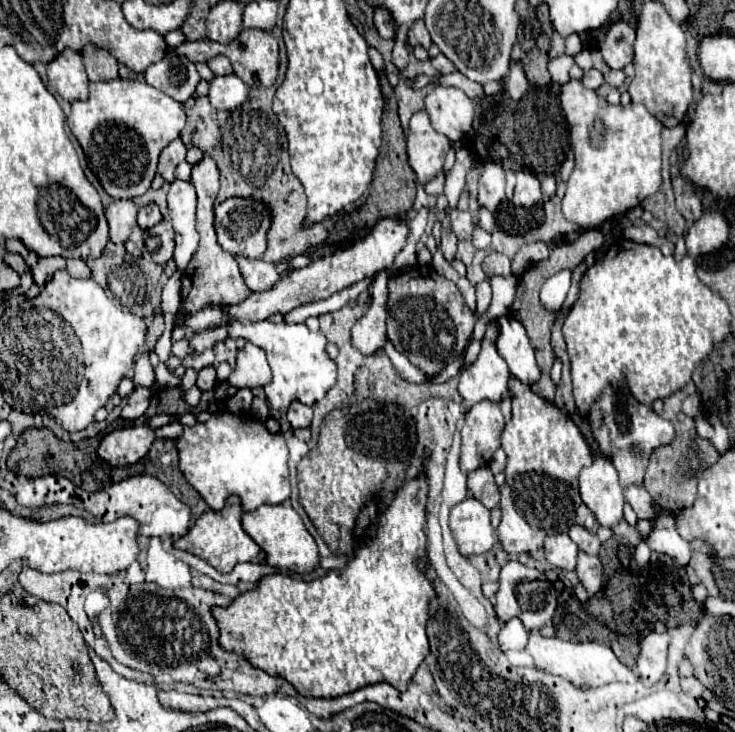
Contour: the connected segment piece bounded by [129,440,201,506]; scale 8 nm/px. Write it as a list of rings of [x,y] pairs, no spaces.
[[[163,440],[163,442],[155,442],[153,448],[151,448],[151,452],[153,452],[153,456],[147,456],[147,458],[153,458],[153,460],[143,460],[143,462],[139,462],[139,464],[135,464],[135,466],[129,466],[129,476],[153,474],[153,476],[157,476],[161,482],[165,482],[167,486],[171,486],[173,490],[185,492],[185,500],[181,498],[181,502],[185,502],[185,504],[189,504],[189,506],[195,506],[195,504],[201,500],[201,496],[197,494],[197,490],[191,490],[189,482],[187,482],[185,476],[179,472],[179,466],[177,466],[177,446],[175,446],[171,440]]]

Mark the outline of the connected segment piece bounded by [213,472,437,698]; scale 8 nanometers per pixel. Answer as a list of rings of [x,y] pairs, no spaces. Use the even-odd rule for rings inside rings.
[[[421,472],[419,478],[397,488],[393,498],[381,508],[377,508],[381,496],[371,498],[357,516],[355,538],[361,540],[361,544],[357,544],[353,560],[339,568],[339,572],[331,570],[311,582],[283,574],[265,576],[255,590],[239,594],[231,606],[213,608],[221,630],[221,646],[245,654],[253,666],[267,674],[285,678],[301,696],[339,698],[381,682],[405,692],[415,670],[429,654],[429,604],[437,598],[427,570],[419,566],[419,560],[427,560],[427,492],[427,478],[425,472]],[[369,526],[375,528],[373,536],[367,534]]]

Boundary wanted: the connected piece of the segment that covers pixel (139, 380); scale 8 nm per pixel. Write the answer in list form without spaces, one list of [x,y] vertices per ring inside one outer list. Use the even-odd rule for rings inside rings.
[[[141,354],[137,364],[135,364],[135,376],[133,376],[135,386],[145,386],[151,390],[153,386],[153,366],[149,362],[149,354]]]

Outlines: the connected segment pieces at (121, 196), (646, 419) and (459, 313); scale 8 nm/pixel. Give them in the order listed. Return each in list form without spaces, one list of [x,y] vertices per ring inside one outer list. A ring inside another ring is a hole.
[[[117,78],[89,84],[89,98],[71,104],[67,124],[105,192],[113,200],[129,200],[145,194],[151,186],[157,158],[173,138],[179,138],[185,112],[181,104],[149,86],[143,78]]]
[[[611,386],[605,388],[603,398],[597,400],[597,404],[593,404],[589,410],[589,422],[591,422],[593,434],[595,434],[601,450],[615,464],[623,488],[643,486],[643,478],[645,478],[653,450],[667,446],[675,440],[673,424],[669,420],[661,418],[659,414],[655,414],[653,408],[637,402],[631,396],[631,392],[625,392],[625,404],[627,404],[627,412],[629,412],[629,430],[621,430],[621,426],[617,426],[617,422],[615,422],[615,406],[613,406],[613,388]]]
[[[417,266],[407,274],[389,278],[387,336],[411,364],[427,374],[441,372],[463,352],[477,318],[479,314],[467,310],[455,282],[439,276],[431,266]]]

